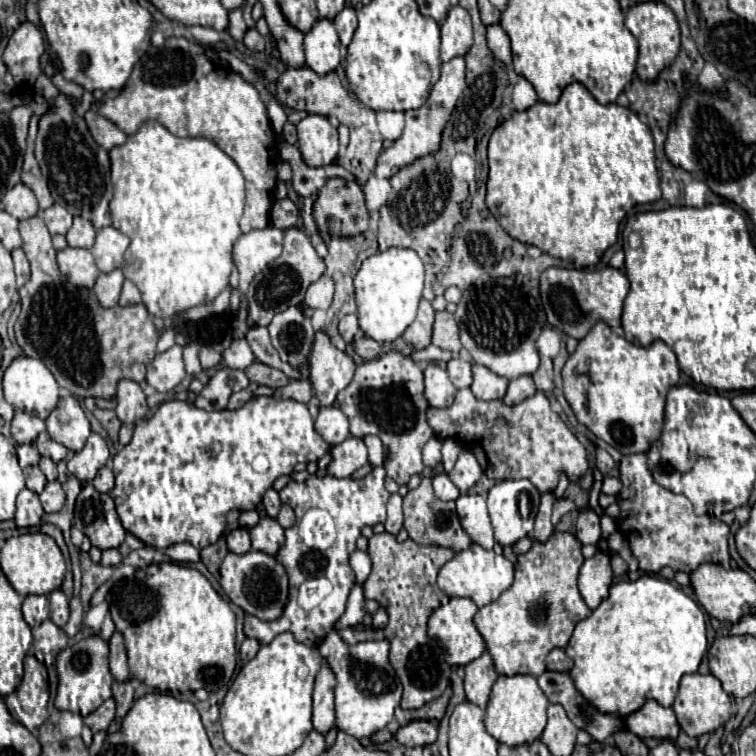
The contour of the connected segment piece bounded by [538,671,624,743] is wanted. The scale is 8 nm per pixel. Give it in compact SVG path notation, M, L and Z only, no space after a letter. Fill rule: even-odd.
M544 671L538 677L538 685L548 697L550 703L560 703L568 713L568 719L582 731L590 733L594 741L604 743L608 737L616 733L616 729L624 729L624 721L616 715L602 713L594 705L590 705L582 693L576 689L570 673Z

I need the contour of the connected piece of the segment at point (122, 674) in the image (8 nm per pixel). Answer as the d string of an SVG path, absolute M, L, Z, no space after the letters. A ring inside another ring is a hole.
M114 631L108 645L110 645L110 671L116 681L126 681L130 677L130 673L128 673L128 665L126 665L124 637L118 631Z

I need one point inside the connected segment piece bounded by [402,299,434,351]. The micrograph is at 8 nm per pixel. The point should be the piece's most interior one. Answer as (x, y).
(418, 335)

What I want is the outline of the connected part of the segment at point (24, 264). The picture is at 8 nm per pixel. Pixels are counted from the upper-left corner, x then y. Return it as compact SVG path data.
M14 249L12 251L12 259L14 259L14 271L16 271L16 283L18 287L26 285L26 281L30 279L30 265L28 265L28 259L24 255L22 249Z

